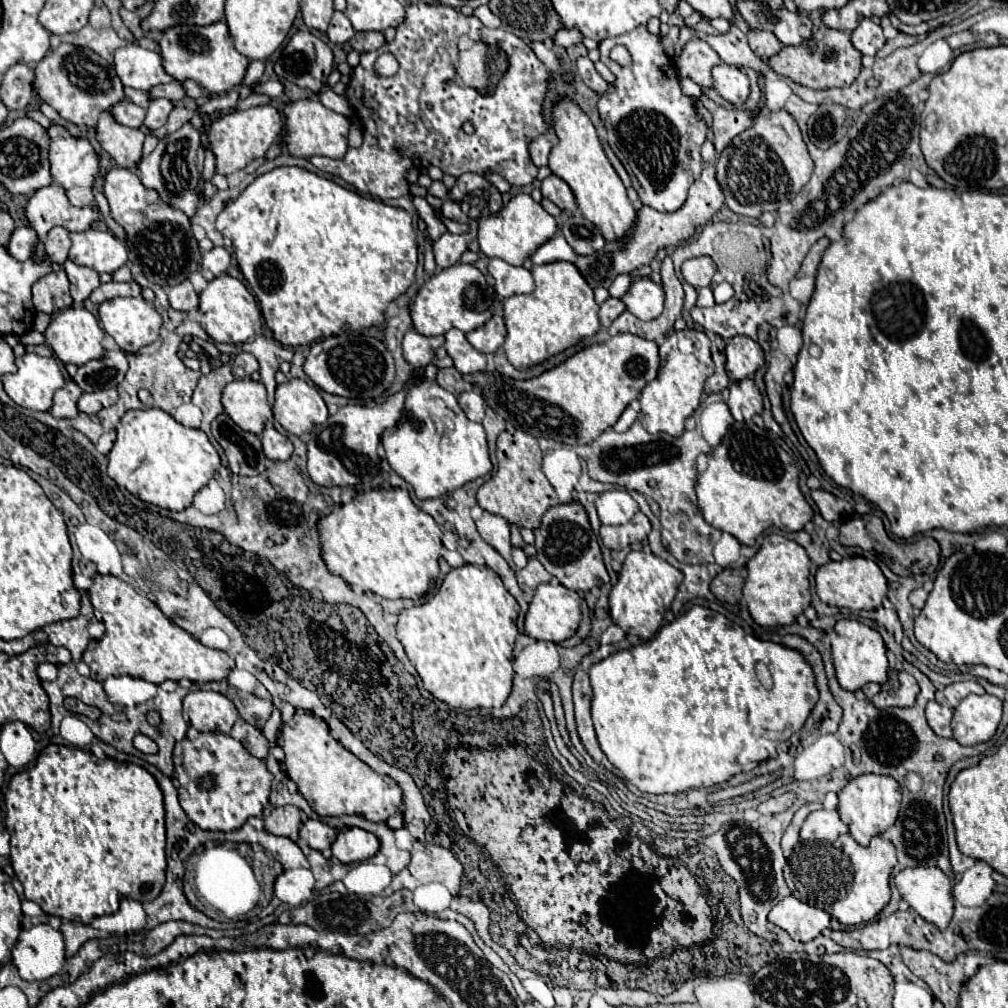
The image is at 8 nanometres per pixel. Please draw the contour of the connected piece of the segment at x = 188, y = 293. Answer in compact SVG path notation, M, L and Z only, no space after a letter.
M183 280L181 284L173 286L169 290L169 304L175 308L175 310L183 310L183 312L189 312L193 308L197 308L199 304L199 296L197 292L193 290L191 282L189 280Z

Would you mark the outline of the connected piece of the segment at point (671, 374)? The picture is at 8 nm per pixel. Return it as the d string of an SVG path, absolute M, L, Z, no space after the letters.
M671 330L667 334L665 342L659 346L661 354L661 368L653 382L649 382L641 396L641 424L651 434L669 434L679 438L685 430L685 420L697 410L701 396L703 396L703 384L714 373L714 364L711 357L711 341L705 332L699 330Z

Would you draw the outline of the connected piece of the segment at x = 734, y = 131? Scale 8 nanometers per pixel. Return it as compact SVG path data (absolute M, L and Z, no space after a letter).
M705 94L701 96L707 110L713 114L713 136L715 136L715 148L721 152L739 132L747 130L753 120L749 118L747 110L735 110L735 108L721 108L715 102L711 102Z

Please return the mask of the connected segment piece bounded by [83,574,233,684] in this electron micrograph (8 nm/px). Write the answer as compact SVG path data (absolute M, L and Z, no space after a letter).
M93 576L93 586L89 588L89 598L95 610L101 612L105 624L105 636L95 642L95 650L89 648L83 660L91 668L91 678L103 682L107 676L129 674L133 678L143 678L153 684L165 680L187 678L191 682L219 682L225 680L233 668L233 658L227 652L203 646L175 622L171 622L159 606L139 594L131 584L115 576Z

